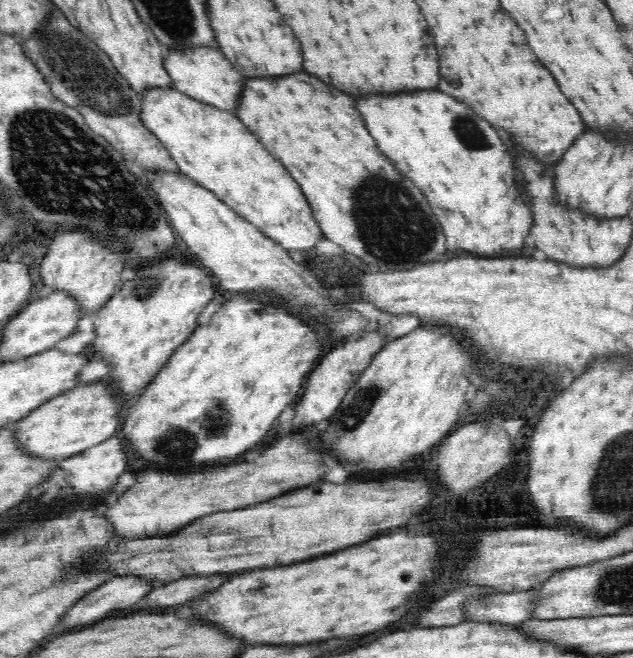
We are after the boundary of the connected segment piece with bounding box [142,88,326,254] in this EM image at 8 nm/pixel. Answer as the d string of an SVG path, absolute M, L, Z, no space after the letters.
M174 88L172 90L150 90L143 97L142 121L172 153L172 158L177 162L180 172L186 178L189 178L196 186L201 186L212 193L228 208L232 208L240 218L250 222L252 226L282 248L300 250L300 252L308 254L308 252L314 252L316 246L326 240L300 184L288 174L288 170L284 170L284 166L280 162L276 162L268 154L268 150L260 144L260 140L254 138L238 115L201 104Z

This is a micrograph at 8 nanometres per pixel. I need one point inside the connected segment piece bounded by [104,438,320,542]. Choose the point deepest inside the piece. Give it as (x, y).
(155, 505)

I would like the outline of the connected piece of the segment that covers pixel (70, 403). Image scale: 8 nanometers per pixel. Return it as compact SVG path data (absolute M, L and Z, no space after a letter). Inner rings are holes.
M102 380L86 386L76 385L64 394L37 406L15 423L13 442L17 450L28 458L44 462L64 460L115 436L119 429L116 408L115 398Z

